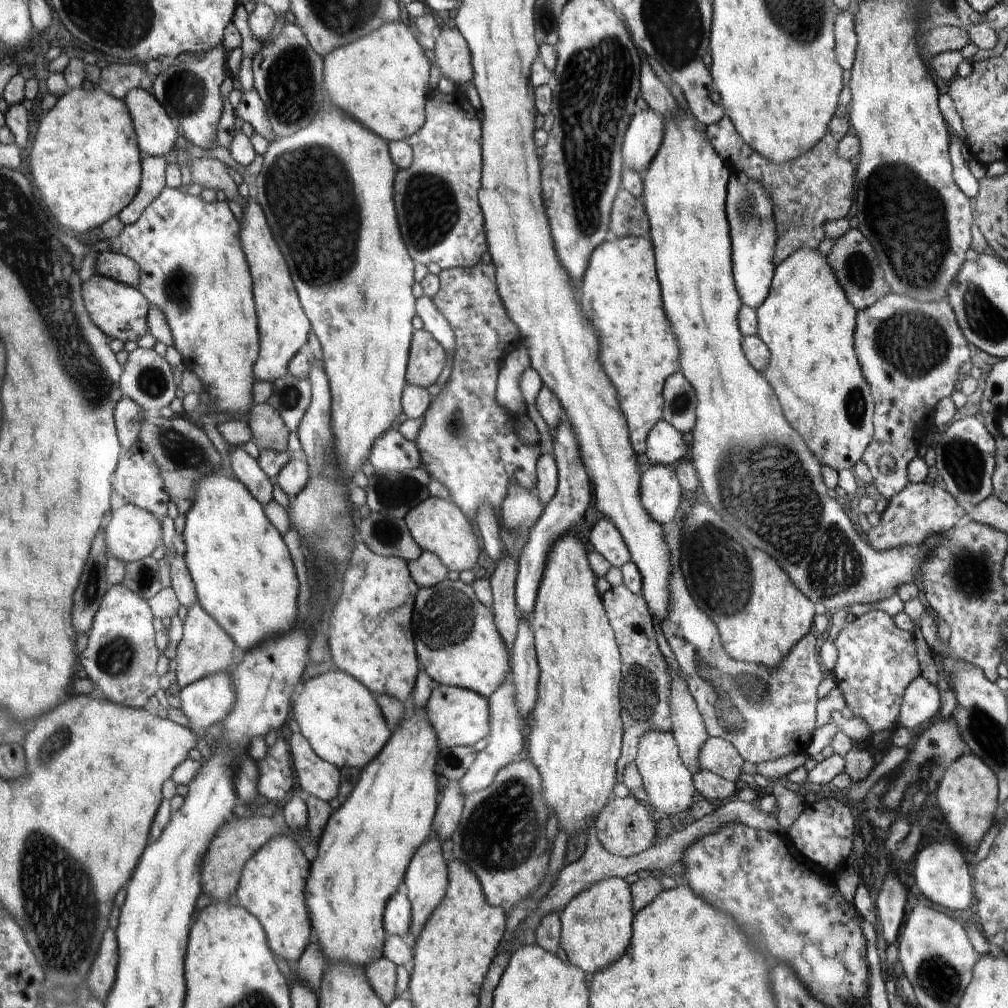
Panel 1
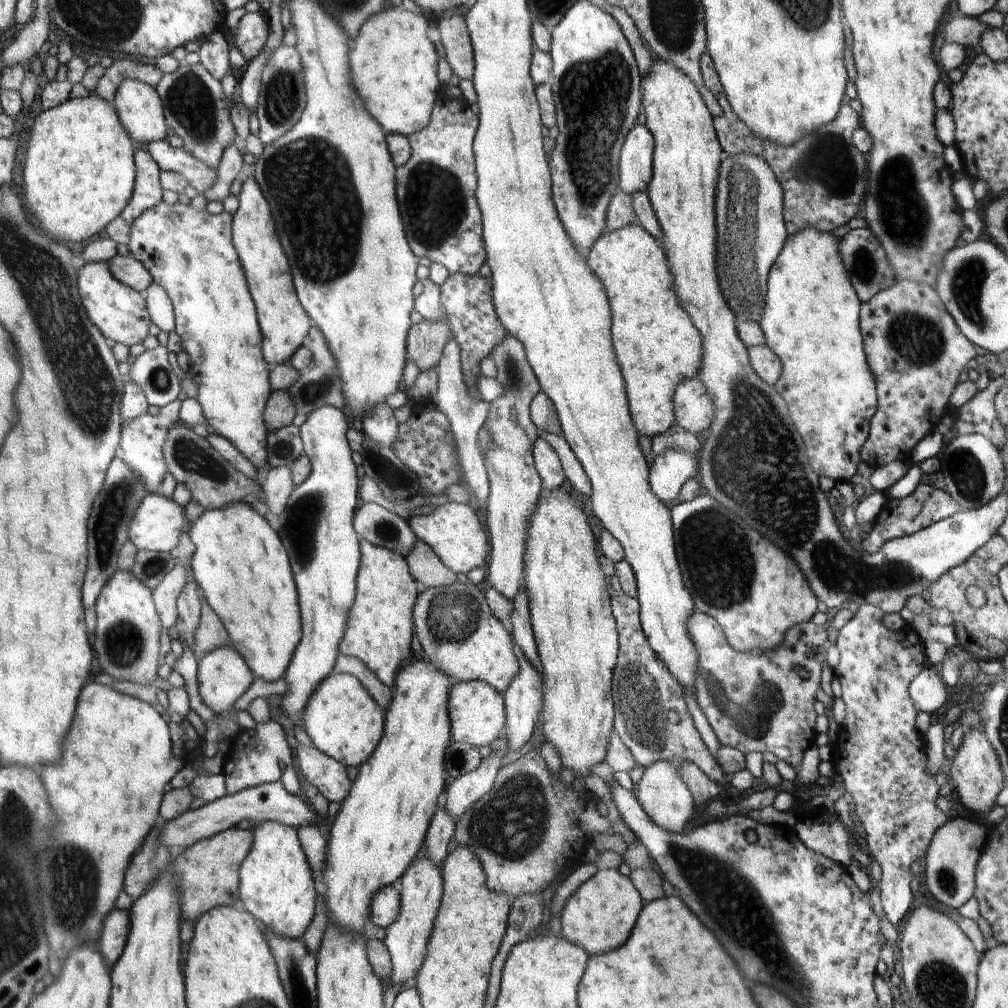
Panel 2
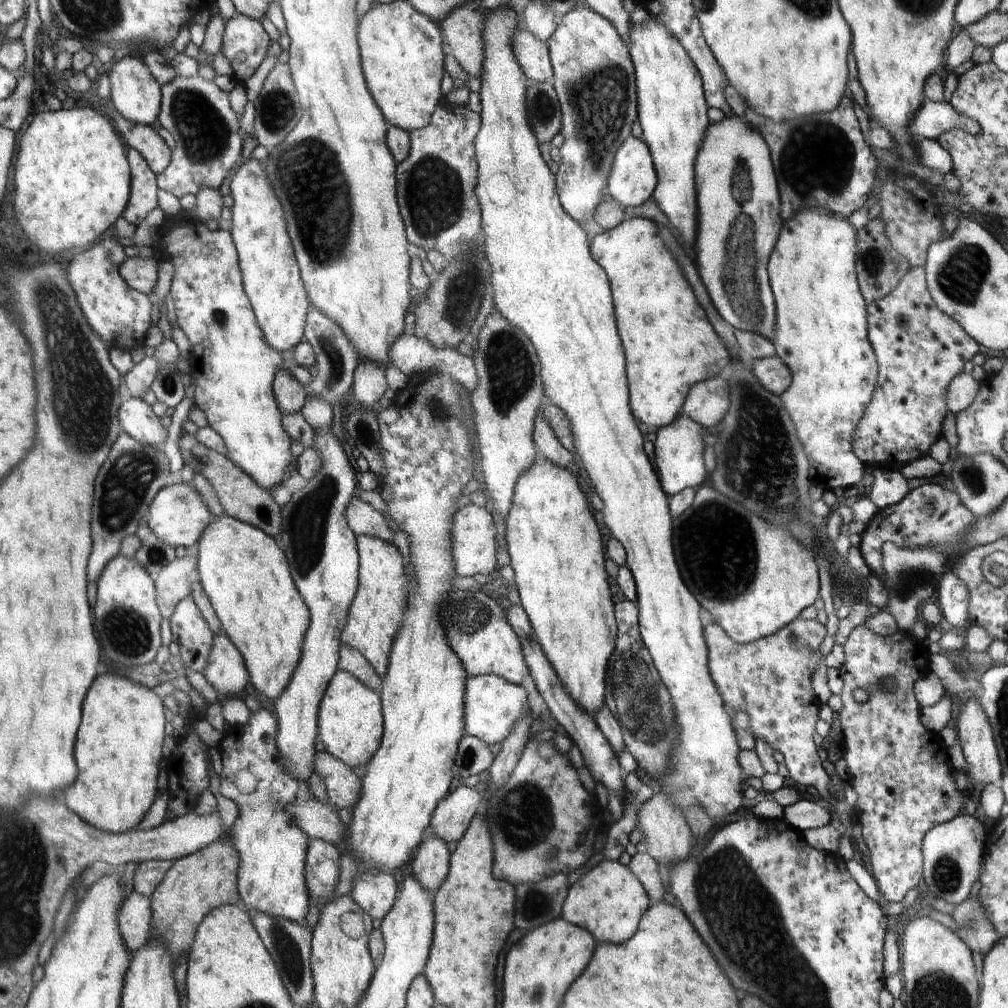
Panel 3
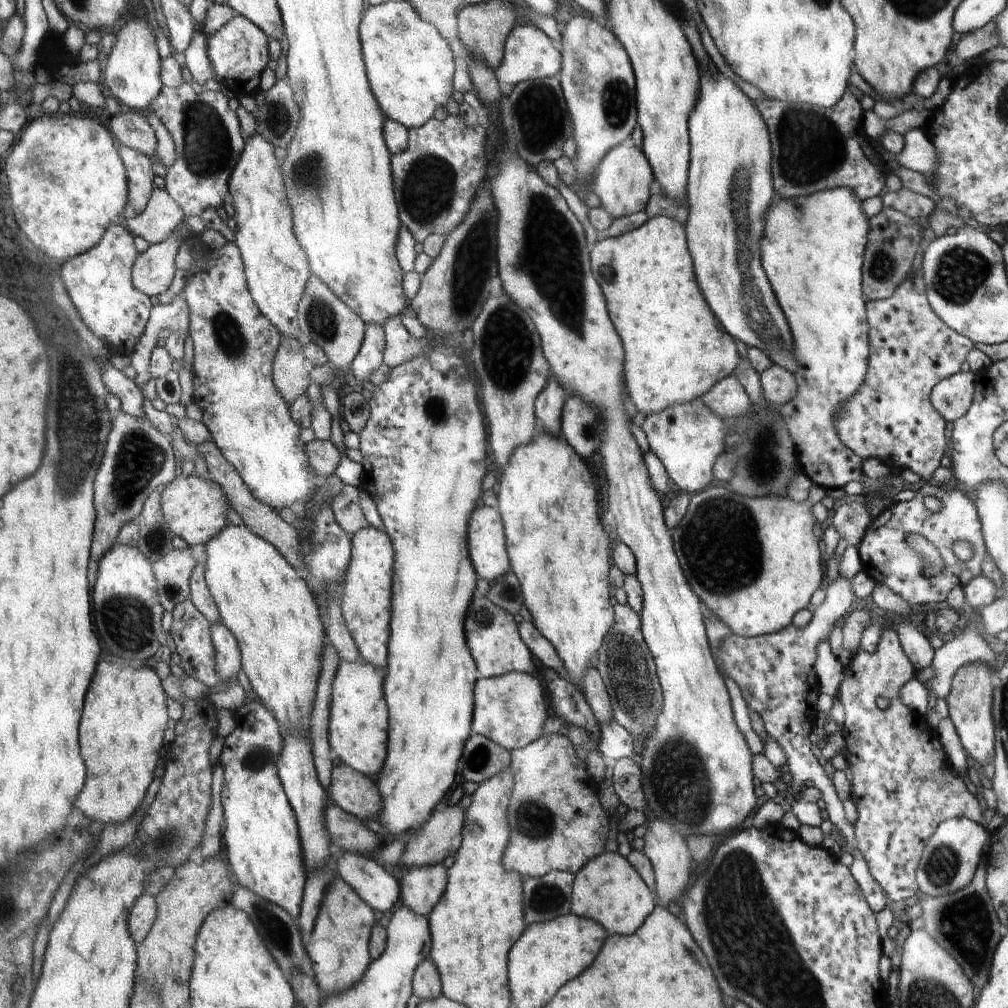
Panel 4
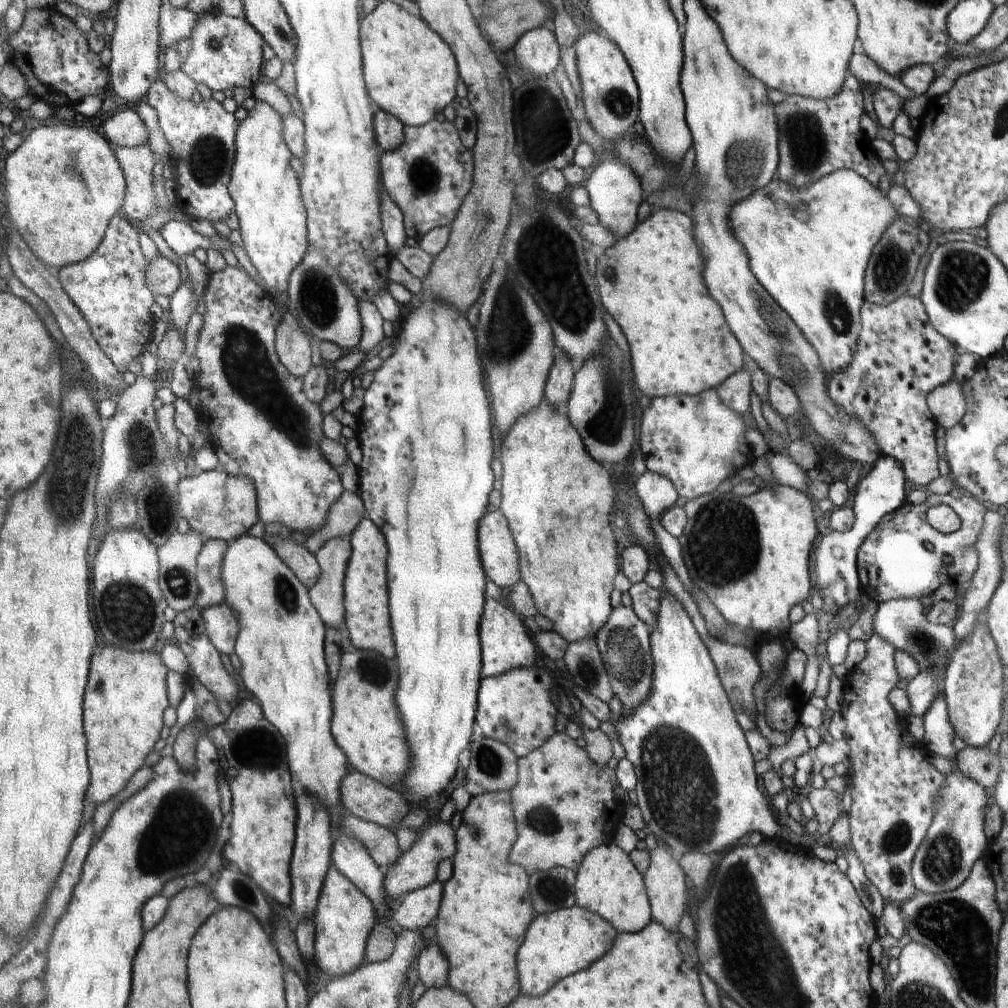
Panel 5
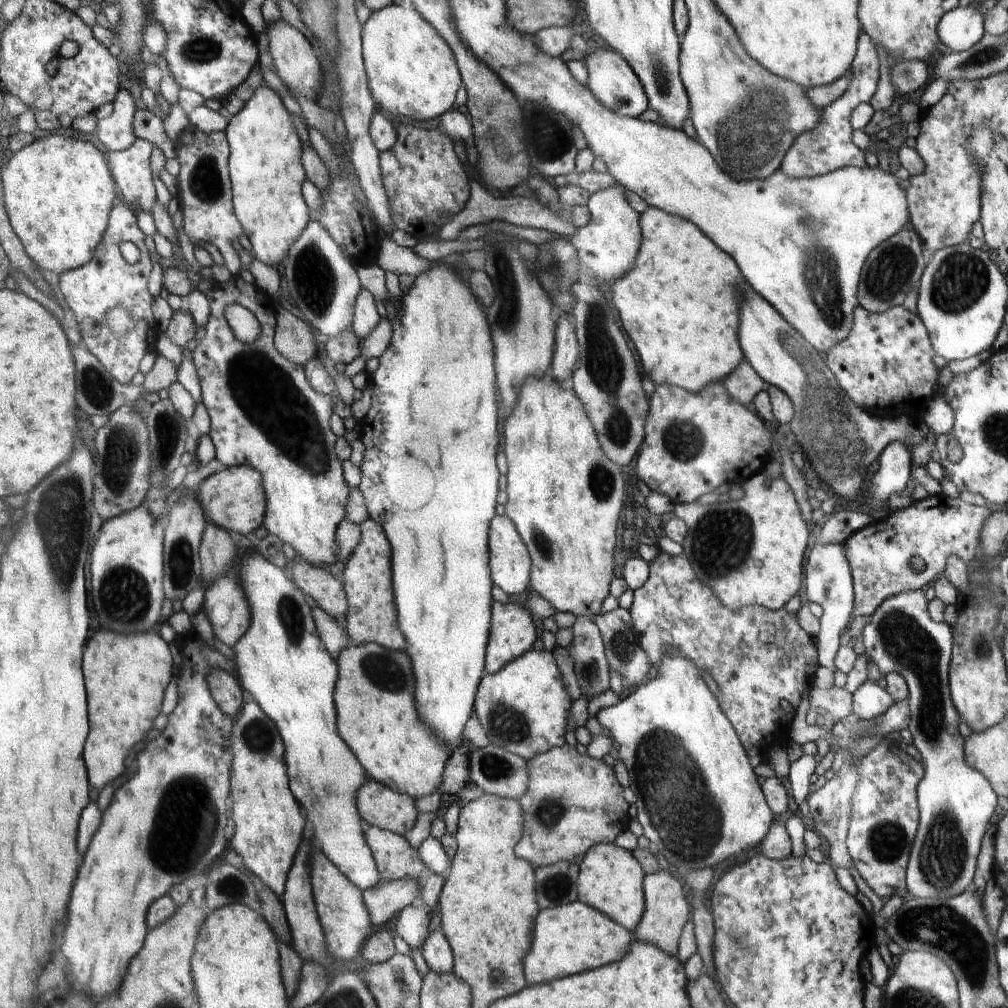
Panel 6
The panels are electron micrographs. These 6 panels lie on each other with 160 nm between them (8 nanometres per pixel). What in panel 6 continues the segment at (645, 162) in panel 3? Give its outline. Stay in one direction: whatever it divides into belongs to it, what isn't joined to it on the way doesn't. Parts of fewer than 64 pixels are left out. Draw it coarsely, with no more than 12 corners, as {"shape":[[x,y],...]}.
{"shape":[[616,182],[591,194],[590,222],[564,238],[587,278],[634,268],[638,214]]}

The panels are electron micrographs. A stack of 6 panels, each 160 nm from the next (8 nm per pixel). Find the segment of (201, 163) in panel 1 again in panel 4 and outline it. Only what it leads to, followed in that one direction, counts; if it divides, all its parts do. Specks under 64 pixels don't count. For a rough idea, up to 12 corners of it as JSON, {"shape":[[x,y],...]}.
{"shape":[[123,110],[110,120],[120,144],[146,153],[154,172],[157,138],[145,114]]}

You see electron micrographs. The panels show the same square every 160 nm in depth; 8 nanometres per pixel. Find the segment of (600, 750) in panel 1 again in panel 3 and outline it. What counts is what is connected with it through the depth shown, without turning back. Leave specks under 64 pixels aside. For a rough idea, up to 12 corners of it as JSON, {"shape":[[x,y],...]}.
{"shape":[[537,457],[506,550],[534,638],[587,713],[614,618],[574,474]]}

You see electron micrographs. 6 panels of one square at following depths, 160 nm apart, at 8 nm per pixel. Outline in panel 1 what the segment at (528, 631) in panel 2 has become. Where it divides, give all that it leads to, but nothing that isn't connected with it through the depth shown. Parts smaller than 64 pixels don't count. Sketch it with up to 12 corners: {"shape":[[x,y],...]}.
{"shape":[[572,425],[553,433],[559,483],[530,531],[515,587],[531,620],[554,546],[584,516],[591,476]]}

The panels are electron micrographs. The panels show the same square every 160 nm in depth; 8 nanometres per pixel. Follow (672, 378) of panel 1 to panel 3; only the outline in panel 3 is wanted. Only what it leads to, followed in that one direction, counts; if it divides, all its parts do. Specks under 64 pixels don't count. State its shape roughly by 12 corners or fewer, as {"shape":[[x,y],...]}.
{"shape":[[722,377],[696,383],[681,415],[720,424],[730,406]]}

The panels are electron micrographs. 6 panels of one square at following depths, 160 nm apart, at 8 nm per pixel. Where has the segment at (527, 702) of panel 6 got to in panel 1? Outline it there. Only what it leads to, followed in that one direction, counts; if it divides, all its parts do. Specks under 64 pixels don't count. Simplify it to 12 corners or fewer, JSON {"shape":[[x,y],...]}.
{"shape":[[440,685],[424,712],[441,747],[489,736],[487,696]]}

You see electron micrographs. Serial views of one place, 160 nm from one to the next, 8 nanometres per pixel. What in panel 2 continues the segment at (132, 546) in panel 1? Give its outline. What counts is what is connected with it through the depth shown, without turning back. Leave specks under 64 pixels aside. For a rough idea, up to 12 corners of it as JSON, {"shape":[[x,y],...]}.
{"shape":[[162,493],[139,504],[128,538],[169,552],[189,528],[182,505]]}

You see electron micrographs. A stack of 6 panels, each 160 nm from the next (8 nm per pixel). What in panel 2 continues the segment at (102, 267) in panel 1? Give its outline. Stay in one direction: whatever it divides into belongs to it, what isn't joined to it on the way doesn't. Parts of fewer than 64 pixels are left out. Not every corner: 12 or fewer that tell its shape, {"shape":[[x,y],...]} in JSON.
{"shape":[[130,253],[108,266],[118,282],[143,294],[153,283],[148,269]]}

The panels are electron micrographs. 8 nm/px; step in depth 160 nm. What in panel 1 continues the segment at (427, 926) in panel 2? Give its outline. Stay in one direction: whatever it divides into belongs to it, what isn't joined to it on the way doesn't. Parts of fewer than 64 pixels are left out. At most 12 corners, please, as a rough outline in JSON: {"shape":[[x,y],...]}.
{"shape":[[440,837],[422,844],[404,883],[414,942],[448,893]]}

